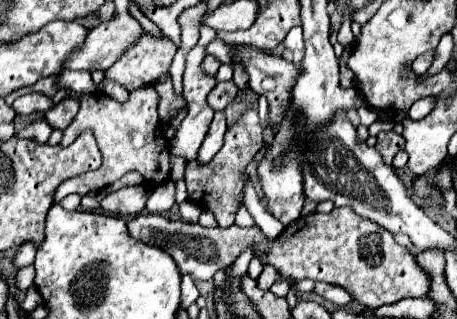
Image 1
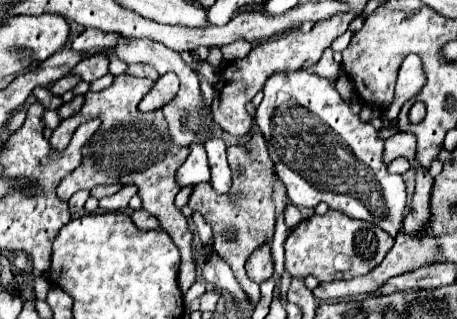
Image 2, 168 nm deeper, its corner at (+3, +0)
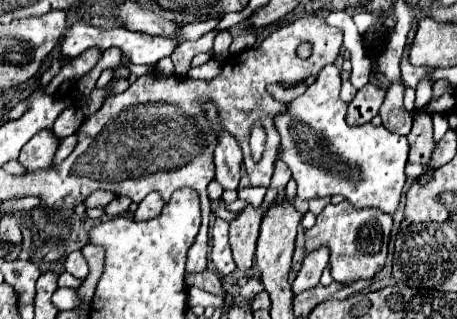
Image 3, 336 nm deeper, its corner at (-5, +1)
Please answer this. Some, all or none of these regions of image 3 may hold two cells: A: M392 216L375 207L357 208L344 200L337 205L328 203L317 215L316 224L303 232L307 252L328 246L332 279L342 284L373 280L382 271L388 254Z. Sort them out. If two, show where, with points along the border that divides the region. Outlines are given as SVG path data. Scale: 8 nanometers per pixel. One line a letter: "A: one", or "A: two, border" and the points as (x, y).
A: one

